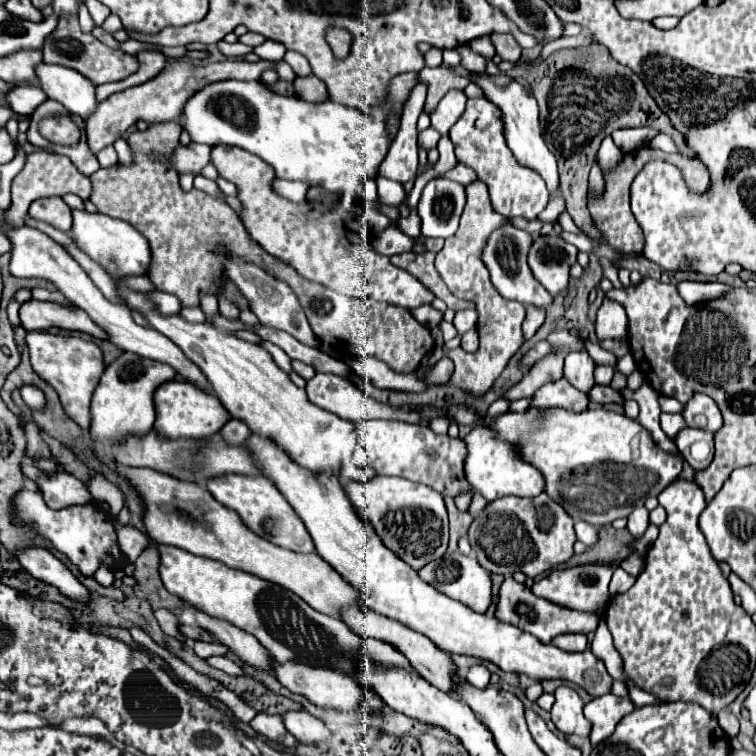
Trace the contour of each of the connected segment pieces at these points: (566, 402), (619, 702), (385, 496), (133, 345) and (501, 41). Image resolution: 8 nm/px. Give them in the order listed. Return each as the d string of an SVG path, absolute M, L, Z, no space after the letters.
M566 379L546 383L542 389L536 391L534 407L564 407L572 411L584 411L588 407L588 397L584 393L578 393Z
M612 693L586 703L584 717L592 723L592 733L590 733L592 745L598 745L600 741L608 739L614 733L616 723L632 709L634 703L628 697L616 697Z
M374 477L368 483L348 481L346 495L362 515L362 519L380 535L382 543L414 569L436 561L436 555L448 549L448 513L442 493L404 481L400 477Z
M24 225L16 231L8 231L8 237L12 241L12 261L10 261L12 275L16 275L16 277L40 277L40 279L52 281L70 301L74 301L80 309L84 309L90 315L90 319L96 325L100 325L100 329L106 329L108 339L116 347L120 347L124 351L134 351L134 353L148 357L148 359L154 359L154 361L168 363L180 375L184 375L188 381L196 383L204 391L210 389L202 371L168 337L162 337L162 333L154 333L154 329L146 329L146 327L134 323L134 319L130 317L130 311L126 311L122 305L110 303L100 293L100 289L92 283L92 279L86 275L86 271L54 239L50 239L46 233L34 229L34 227L28 227L28 225Z
M492 35L492 45L496 49L496 55L500 55L504 61L518 61L522 47L516 43L512 35Z

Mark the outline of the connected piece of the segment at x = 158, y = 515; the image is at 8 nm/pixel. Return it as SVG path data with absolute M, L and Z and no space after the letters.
M118 467L118 471L126 475L142 495L146 505L144 525L148 535L154 541L186 549L200 557L222 561L232 569L240 569L260 579L278 583L326 615L338 617L338 609L342 609L342 605L358 607L358 589L346 583L346 579L332 565L328 565L320 555L294 553L290 549L282 549L254 535L232 509L226 509L224 505L220 505L198 483L180 481L172 475L166 475L154 469Z

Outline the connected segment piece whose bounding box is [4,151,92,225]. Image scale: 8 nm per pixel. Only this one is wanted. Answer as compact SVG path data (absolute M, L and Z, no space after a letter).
M48 151L30 153L24 169L12 181L12 203L4 211L6 213L6 221L10 221L10 225L24 225L24 217L28 213L28 205L34 199L50 197L50 195L64 195L64 193L76 193L78 197L88 199L90 191L92 191L90 179L86 175L82 175L68 157L58 155L58 153L48 153Z

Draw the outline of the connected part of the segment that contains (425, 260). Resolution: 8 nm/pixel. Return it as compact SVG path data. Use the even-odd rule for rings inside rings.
M422 251L422 253L400 253L400 255L394 255L390 257L390 261L400 267L400 269L406 269L410 275L414 275L416 279L420 279L438 299L446 301L446 305L454 311L458 309L468 309L472 307L472 303L468 301L462 301L458 297L454 297L448 287L444 285L442 277L438 275L436 267L434 267L434 253L432 251Z

